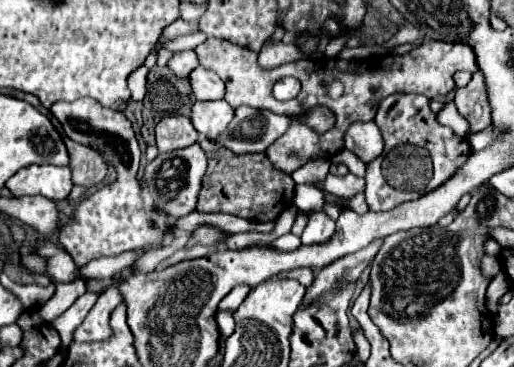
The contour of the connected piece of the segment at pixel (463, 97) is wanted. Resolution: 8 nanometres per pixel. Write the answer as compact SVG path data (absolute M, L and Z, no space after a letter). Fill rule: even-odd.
M472 77L472 81L466 87L456 89L454 97L456 109L470 121L470 135L484 131L492 121L490 121L490 105L486 101L486 87L482 77Z

